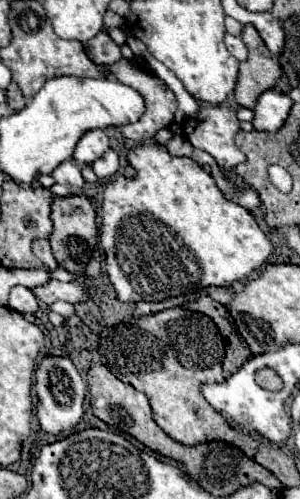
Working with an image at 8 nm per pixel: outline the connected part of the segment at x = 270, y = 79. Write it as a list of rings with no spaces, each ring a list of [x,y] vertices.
[[[244,25],[242,41],[248,47],[248,59],[246,63],[240,63],[234,99],[238,105],[254,109],[258,95],[266,89],[272,89],[282,71],[280,71],[280,65],[274,63],[272,53],[264,45],[254,25]]]

